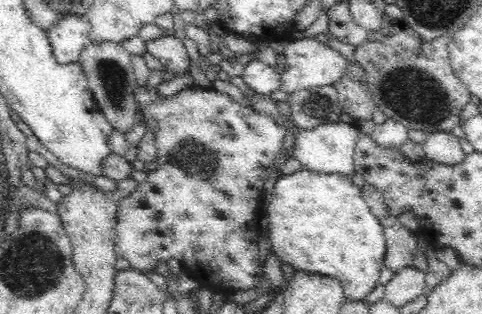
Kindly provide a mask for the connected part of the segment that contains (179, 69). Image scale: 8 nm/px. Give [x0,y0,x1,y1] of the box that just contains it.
[144,33,189,75]

